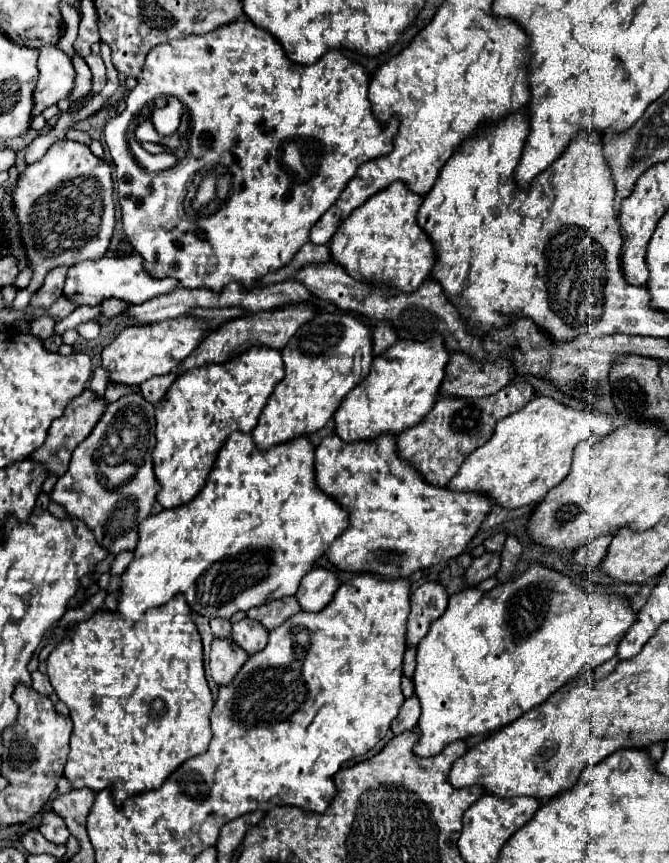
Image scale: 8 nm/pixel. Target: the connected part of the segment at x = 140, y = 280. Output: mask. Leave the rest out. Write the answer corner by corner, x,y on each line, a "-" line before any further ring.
106,254
98,260
80,262
68,270
66,282
64,282
64,294
70,296
76,302
76,306
96,304
96,302
102,302
106,298
120,298
120,300
126,300
130,304
142,304
142,302
156,298
160,294
168,294
176,288
178,288
178,282
174,278
150,276
150,272
144,266
142,256
138,256
138,254
120,256
120,258

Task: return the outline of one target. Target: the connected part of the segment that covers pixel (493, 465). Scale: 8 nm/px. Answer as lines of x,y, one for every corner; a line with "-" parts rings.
536,394
526,408
502,418
496,424
492,438
464,460
458,476
448,482
448,488
486,492
496,504
506,508
540,502
568,476
576,444
598,442
612,430
614,416
610,414
570,408
552,396

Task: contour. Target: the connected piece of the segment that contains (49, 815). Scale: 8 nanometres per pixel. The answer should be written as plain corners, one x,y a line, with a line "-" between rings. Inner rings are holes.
52,810
44,812
38,830
48,842
54,842
54,844
64,844
68,840
68,836
70,836
70,832
66,828
66,822

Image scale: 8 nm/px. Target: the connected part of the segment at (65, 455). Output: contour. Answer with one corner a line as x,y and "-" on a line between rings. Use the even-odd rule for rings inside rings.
86,388
80,396
72,398
70,404
66,406
64,414
52,422
52,426
48,430
48,436
46,436
46,442
32,454
32,458
38,458
38,462
42,462
50,470
50,474
62,476
68,470
68,464
70,464
70,458
72,458
74,448
82,440
86,440
90,436
90,432
98,424
102,412
106,410
106,406
108,406
108,402
102,396
96,396
90,388

